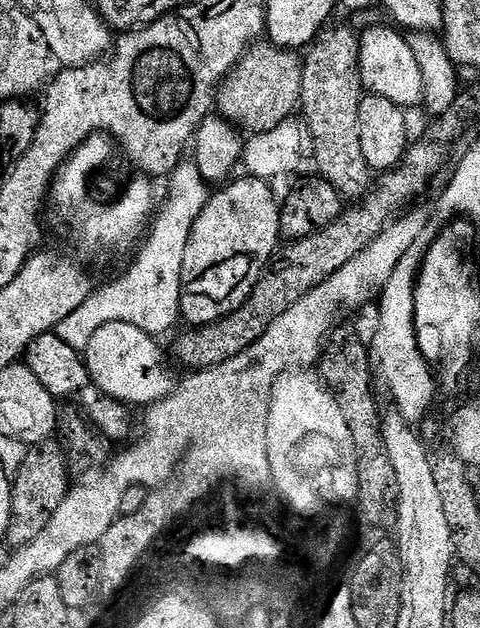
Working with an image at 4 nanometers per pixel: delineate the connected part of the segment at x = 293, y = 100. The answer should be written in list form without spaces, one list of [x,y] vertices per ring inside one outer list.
[[[260,42],[249,48],[244,59],[225,77],[223,84],[220,85],[216,96],[216,107],[219,115],[231,124],[235,124],[237,129],[248,134],[274,129],[274,126],[278,126],[284,118],[293,115],[301,103],[301,61],[301,57],[295,51],[287,48],[277,48],[271,42]]]

